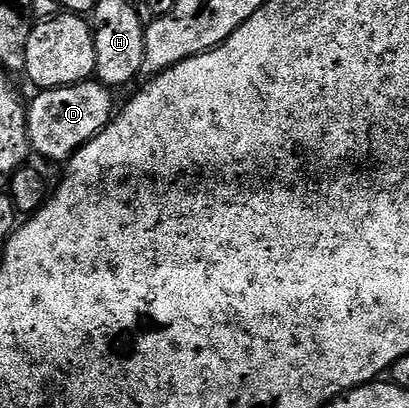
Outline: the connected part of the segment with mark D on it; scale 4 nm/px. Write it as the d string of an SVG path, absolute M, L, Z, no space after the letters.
M86 81L70 87L56 87L50 91L41 89L27 107L29 120L29 145L45 159L68 160L85 143L109 124L115 114L114 92L104 83Z

